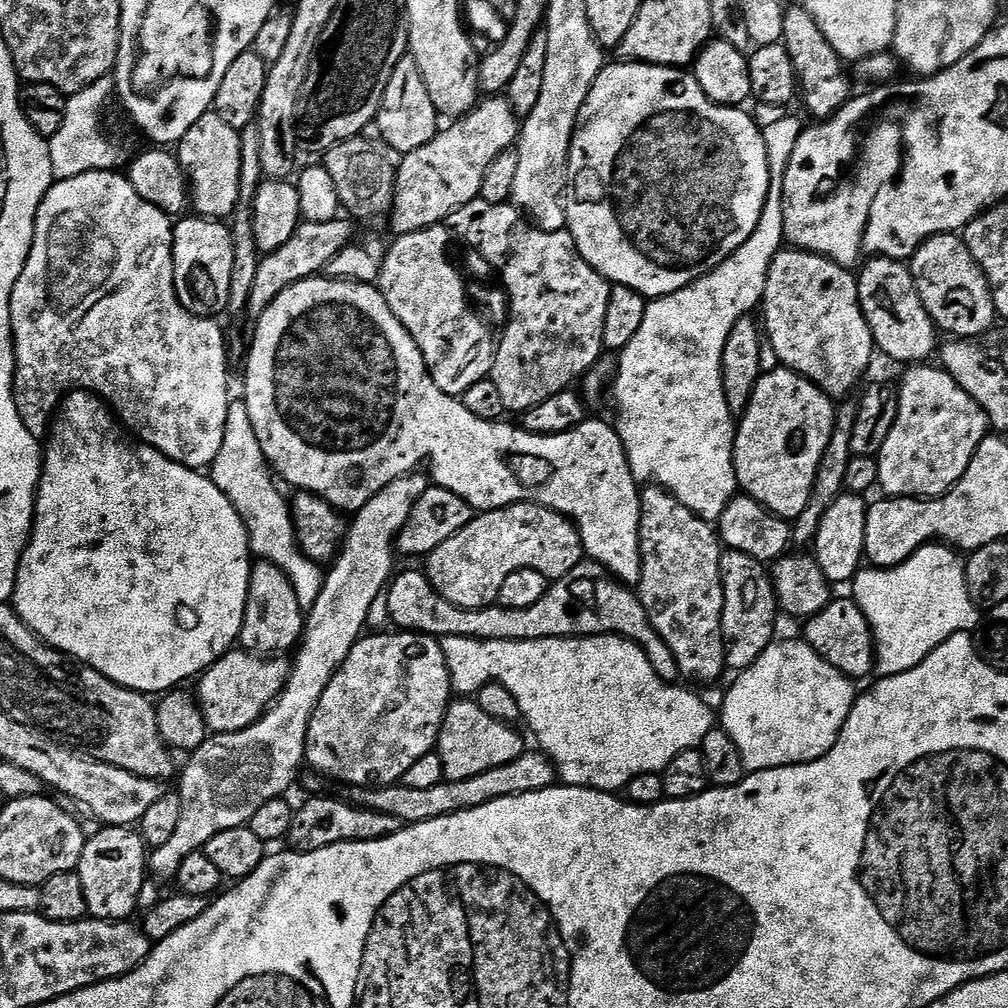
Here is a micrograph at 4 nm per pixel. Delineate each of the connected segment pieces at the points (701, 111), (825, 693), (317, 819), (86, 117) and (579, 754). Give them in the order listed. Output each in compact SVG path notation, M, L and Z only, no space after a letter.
M635 62L605 63L604 69L593 82L592 89L580 107L576 128L572 131L572 144L568 147L567 188L564 200L566 231L572 235L576 250L587 264L605 281L621 284L646 298L669 296L682 290L699 276L713 272L738 246L742 246L754 234L754 226L762 216L764 203L768 200L770 177L768 155L761 125L755 124L740 106L713 104L702 90L695 75L684 68L668 68L665 64L638 64Z
M804 639L779 640L769 644L768 649L727 686L724 704L718 709L719 723L724 732L730 734L734 746L738 746L738 754L742 754L744 770L748 774L809 764L822 758L834 746L850 710L856 705L857 685L830 666L830 662L822 659Z
M316 794L305 802L301 808L295 809L292 825L286 837L287 843L295 851L313 852L322 850L326 846L345 844L346 842L366 842L367 840L380 840L383 836L393 836L399 832L402 825L398 818L390 814L375 812L369 808L361 808L347 799L331 800L325 794Z
M105 78L86 86L86 90L78 90L73 96L66 99L66 114L62 118L62 126L58 126L58 134L54 134L48 140L50 150L50 162L52 163L52 175L56 180L74 178L78 174L87 172L106 172L117 167L120 160L120 152L104 137L104 128L100 125L100 115L108 104L108 99L113 99L114 84L111 79Z
M445 636L440 640L440 649L444 655L444 661L448 667L448 677L452 683L452 691L457 697L471 697L482 686L487 684L500 684L518 702L523 723L528 723L530 731L536 735L539 751L545 752L552 763L556 765L556 775L567 787L593 788L599 792L619 793L627 789L628 783L638 774L650 774L651 772L663 773L664 768L678 754L682 754L691 748L699 749L700 744L710 734L714 726L714 709L703 701L700 694L687 692L676 682L669 682L658 678L654 674L654 666L646 658L646 654L633 640L626 640L622 636L586 636L583 638L553 638L551 640L471 640L461 636Z

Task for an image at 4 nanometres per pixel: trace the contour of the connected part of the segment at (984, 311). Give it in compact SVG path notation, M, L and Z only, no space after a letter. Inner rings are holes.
M959 235L928 237L911 256L910 267L918 294L932 323L941 333L949 332L947 335L952 338L980 338L976 336L982 335L992 323L997 323L988 280Z

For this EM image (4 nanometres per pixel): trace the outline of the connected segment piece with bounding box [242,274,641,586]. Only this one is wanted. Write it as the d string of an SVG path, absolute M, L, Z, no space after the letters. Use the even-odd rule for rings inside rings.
M324 274L310 276L306 280L300 280L291 284L274 302L268 304L262 315L255 321L256 333L252 336L252 349L248 352L248 365L244 368L244 393L242 399L246 410L250 414L250 422L254 426L254 434L258 434L258 442L262 446L262 454L268 459L269 465L281 481L293 484L293 489L302 492L312 492L315 496L321 496L331 508L335 508L341 514L355 514L359 512L374 494L378 494L390 482L397 480L399 476L407 476L415 473L416 468L423 460L436 456L440 448L452 444L459 432L464 432L468 424L472 426L472 452L456 452L452 456L452 476L444 476L438 480L439 487L448 488L454 494L458 494L468 505L480 512L490 512L493 508L504 508L508 504L541 504L543 508L554 510L558 514L568 517L575 524L584 547L584 555L591 563L601 564L615 579L625 586L636 586L640 582L640 494L638 481L632 476L628 465L628 459L624 453L624 447L620 441L620 434L611 423L604 420L585 420L570 432L559 432L553 436L535 436L533 432L527 432L522 426L516 428L512 424L497 422L495 420L483 420L471 418L466 406L455 396L448 396L434 382L432 375L428 373L426 362L422 358L422 350L417 346L413 338L394 318L394 310L386 302L386 298L380 292L376 284L358 284L355 280L333 280Z

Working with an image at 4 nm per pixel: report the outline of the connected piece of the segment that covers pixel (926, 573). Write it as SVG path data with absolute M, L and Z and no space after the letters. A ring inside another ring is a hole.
M933 542L923 544L909 560L903 560L896 568L869 567L856 573L850 584L850 596L856 601L872 628L872 639L876 645L874 672L877 677L914 670L914 666L921 664L935 648L942 646L942 642L946 642L954 634L975 633L981 622L982 612L976 601L970 598L964 573L965 561L959 558L961 559L951 547Z

